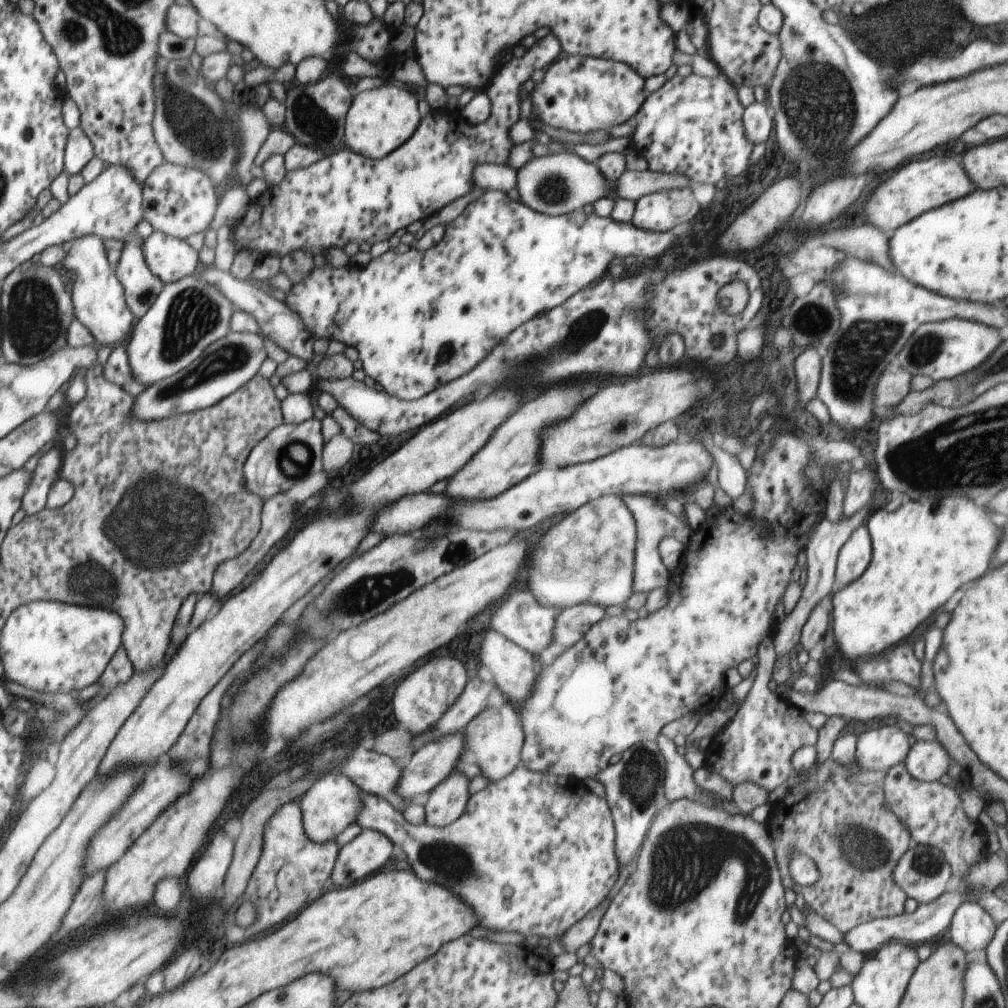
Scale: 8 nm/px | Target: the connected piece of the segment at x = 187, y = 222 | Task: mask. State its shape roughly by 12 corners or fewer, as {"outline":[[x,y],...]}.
{"outline":[[167,161],[144,184],[145,220],[182,240],[221,202],[208,173]]}

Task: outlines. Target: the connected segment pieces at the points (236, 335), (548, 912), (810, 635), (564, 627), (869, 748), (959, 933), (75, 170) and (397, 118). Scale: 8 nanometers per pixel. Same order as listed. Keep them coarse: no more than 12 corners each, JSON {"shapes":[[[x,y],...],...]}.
{"shapes":[[[231,331],[191,367],[136,396],[138,420],[220,404],[268,358],[264,335]],[[533,771],[442,827],[358,822],[486,930],[557,939],[616,884],[614,819]],[[820,604],[802,626],[799,649],[820,657],[831,614]],[[592,602],[563,609],[555,624],[556,646],[571,647],[606,618]],[[897,724],[857,738],[860,770],[886,772],[905,762],[908,735]],[[978,902],[952,917],[950,940],[966,953],[986,950],[996,922]],[[71,131],[67,173],[82,174],[97,157],[91,136]],[[396,86],[364,90],[347,120],[348,145],[384,159],[414,135],[418,100]]]}

